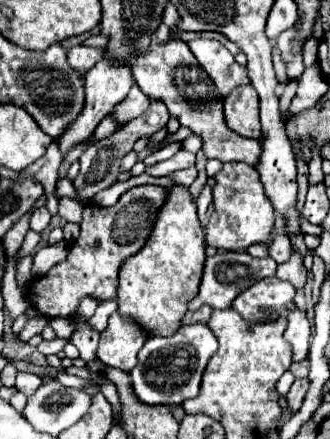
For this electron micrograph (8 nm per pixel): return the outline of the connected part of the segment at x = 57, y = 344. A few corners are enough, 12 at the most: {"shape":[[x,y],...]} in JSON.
{"shape":[[43,340],[37,350],[41,354],[57,354],[69,340]]}

